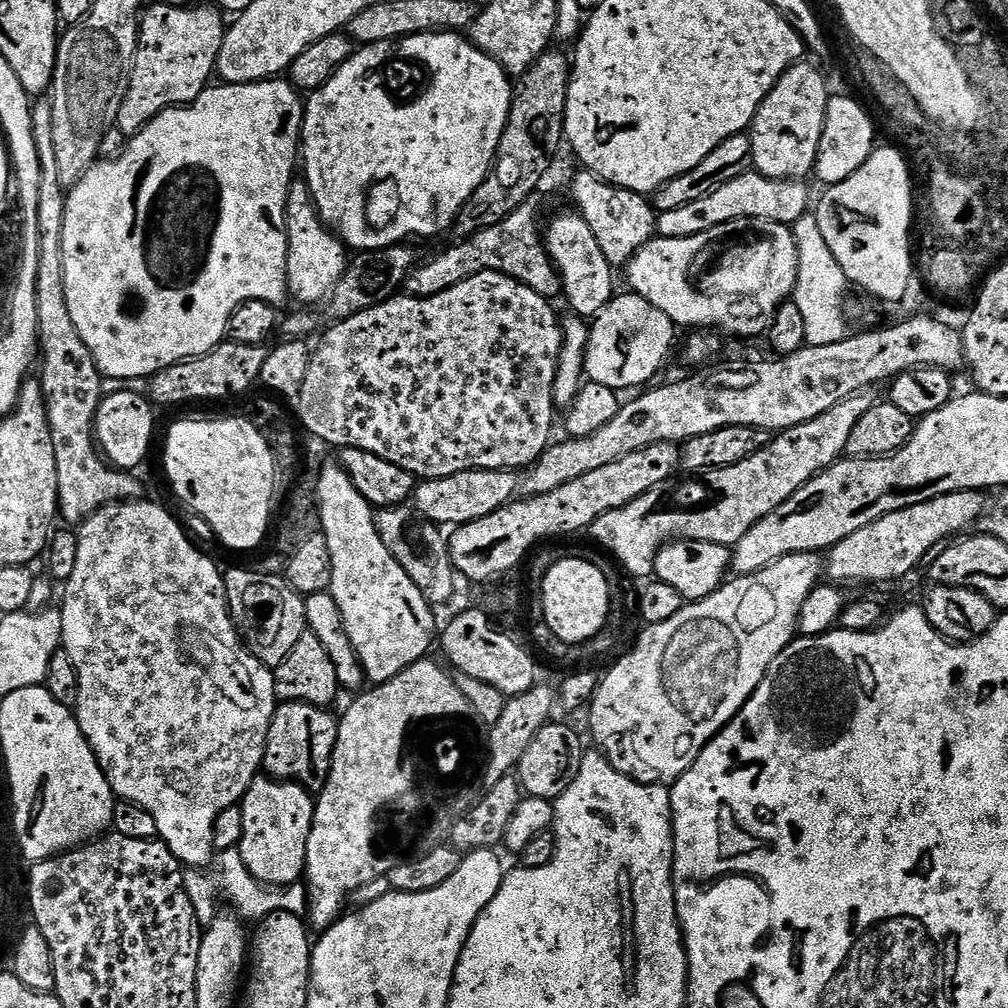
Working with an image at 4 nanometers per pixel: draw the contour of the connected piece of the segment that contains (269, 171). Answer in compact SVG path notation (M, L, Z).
M284 78L257 80L254 84L221 83L219 87L220 88L209 86L205 88L204 93L202 93L191 106L167 108L164 112L158 113L137 136L133 136L127 141L127 148L124 149L124 153L118 157L118 159L101 159L99 162L93 164L92 169L89 170L78 183L71 185L70 191L67 193L66 218L62 226L62 258L64 259L64 269L66 270L66 282L64 283L66 286L66 306L70 306L70 318L74 318L74 326L78 326L78 334L82 338L82 342L86 342L86 346L90 350L94 362L109 381L111 381L110 379L140 380L143 376L145 376L145 378L151 378L155 376L156 373L163 372L164 369L174 366L175 364L180 364L184 360L204 356L207 352L211 352L213 348L218 347L225 337L227 337L228 323L234 314L234 310L238 310L238 306L242 306L248 300L261 300L267 304L280 306L283 305L282 302L284 299L289 299L288 230L286 227L288 192L292 189L293 179L298 172L298 153L302 148L305 101L302 99L301 93L293 88L291 83Z

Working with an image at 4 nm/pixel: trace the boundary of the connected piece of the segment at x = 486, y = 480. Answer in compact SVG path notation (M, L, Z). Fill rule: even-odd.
M470 470L462 474L450 474L450 478L421 481L413 493L415 511L425 521L437 526L469 524L478 518L494 514L494 510L505 507L517 499L522 480L512 470Z

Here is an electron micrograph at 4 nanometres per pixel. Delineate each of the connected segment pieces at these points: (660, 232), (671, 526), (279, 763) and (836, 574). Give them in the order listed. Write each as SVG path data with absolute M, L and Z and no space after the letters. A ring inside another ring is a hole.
M749 170L738 178L718 186L718 190L706 194L706 198L697 198L695 202L689 202L686 206L678 206L678 210L659 213L656 217L656 236L690 238L694 234L714 230L714 226L722 226L735 220L769 220L794 225L798 218L810 211L810 205L813 203L806 185L804 180L775 180L766 178L755 170Z
M659 491L642 494L642 498L634 498L634 502L630 502L618 510L610 510L606 514L602 514L602 518L598 518L592 523L590 535L632 576L651 577L656 570L656 555L664 549L666 544L670 544L674 540L692 539L692 516L668 516L665 520L659 520L656 512L653 514L649 513L649 509L655 505L661 505L660 495Z
M284 702L277 707L272 715L270 730L264 747L263 771L274 780L286 780L294 784L300 784L305 790L318 794L326 786L330 778L330 766L334 746L338 742L338 730L340 729L339 719L331 716L328 708L315 708L313 704L303 702Z
M980 490L942 494L933 500L918 502L902 510L894 510L878 518L870 526L854 530L854 534L842 538L842 542L838 542L827 553L827 579L832 579L829 581L836 586L888 584L891 580L902 579L907 572L921 567L925 554L933 551L937 547L935 544L943 545L949 538L959 537L975 525L986 511L984 496L985 493Z

